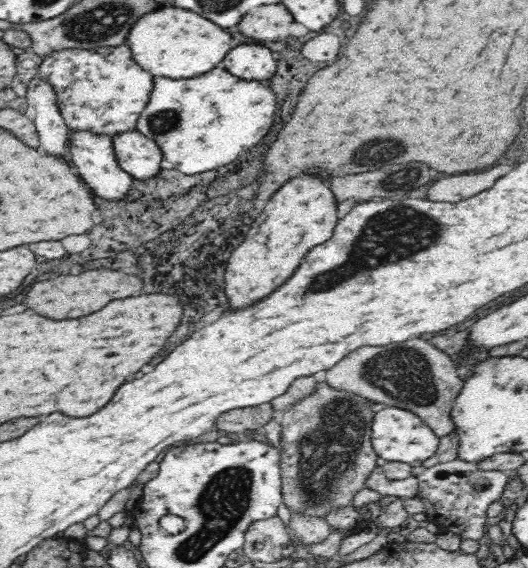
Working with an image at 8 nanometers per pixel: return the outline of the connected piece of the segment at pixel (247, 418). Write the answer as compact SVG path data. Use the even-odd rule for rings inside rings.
M269 403L261 406L244 407L242 411L228 411L216 419L216 429L225 433L252 434L255 430L262 430L275 414Z

